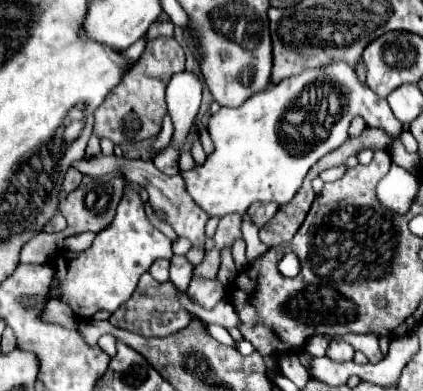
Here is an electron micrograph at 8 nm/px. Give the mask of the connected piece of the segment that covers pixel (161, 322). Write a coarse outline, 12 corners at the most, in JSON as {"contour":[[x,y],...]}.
{"contour":[[141,275],[111,323],[165,337],[193,321],[177,287]]}

